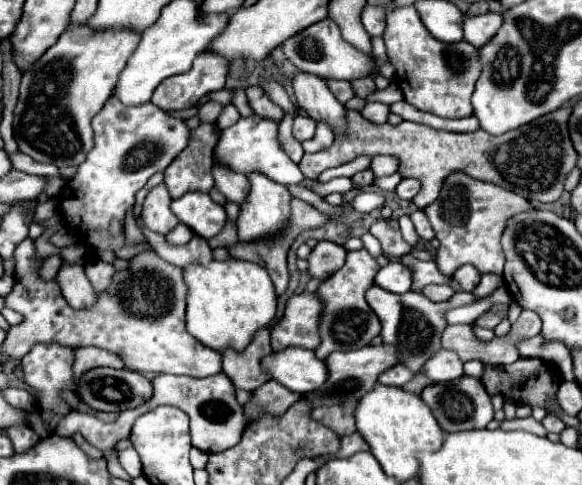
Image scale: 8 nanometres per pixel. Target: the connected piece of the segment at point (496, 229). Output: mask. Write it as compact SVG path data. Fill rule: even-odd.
M456 171L450 177L446 177L440 197L424 209L436 231L436 239L440 241L436 253L436 265L440 273L450 277L460 265L470 264L482 273L502 275L504 255L500 237L506 229L506 219L510 219L510 215L516 215L518 211L532 209L536 207L530 201L522 199L514 191L502 189L496 183L476 181L474 177L468 177L462 171Z

